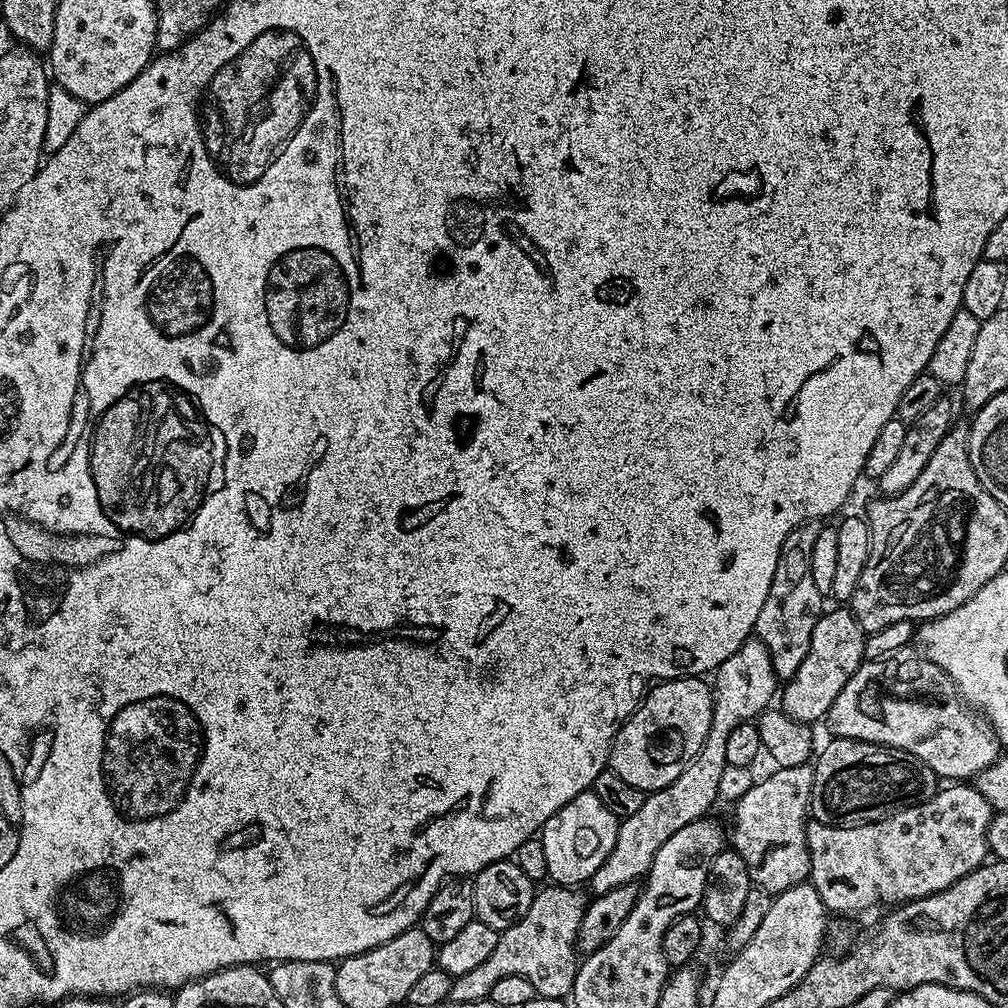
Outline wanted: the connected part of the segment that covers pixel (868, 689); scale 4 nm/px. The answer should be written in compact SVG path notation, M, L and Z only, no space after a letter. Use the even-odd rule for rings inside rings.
M923 654L908 655L865 660L834 698L826 725L833 737L842 740L885 744L914 754L937 777L945 776L945 781L971 781L1000 759L1000 739L991 724L969 707L947 672Z

